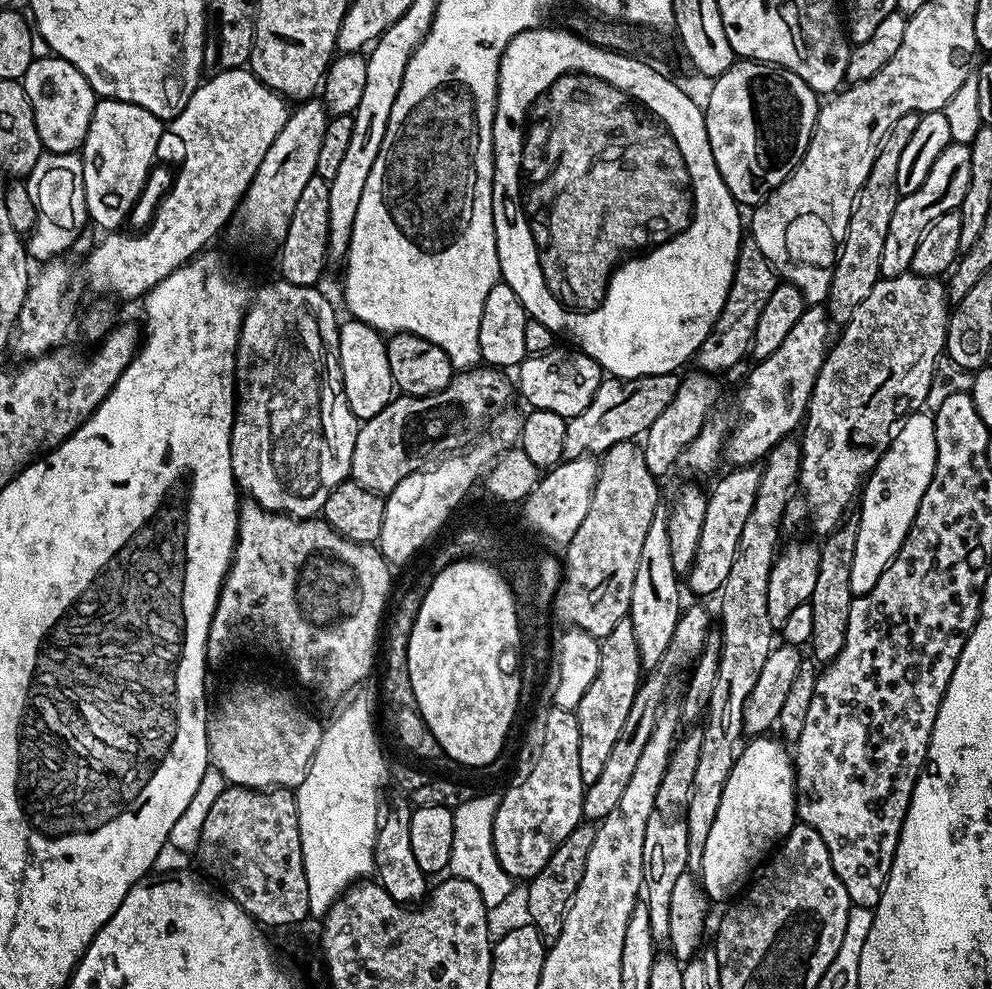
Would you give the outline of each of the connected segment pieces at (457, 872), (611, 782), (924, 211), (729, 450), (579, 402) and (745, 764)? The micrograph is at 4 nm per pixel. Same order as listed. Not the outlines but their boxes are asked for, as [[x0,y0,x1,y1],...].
[[447,792,514,910],[582,602,710,822],[881,144,970,277],[723,307,831,466],[515,350,602,418],[698,736,798,901]]

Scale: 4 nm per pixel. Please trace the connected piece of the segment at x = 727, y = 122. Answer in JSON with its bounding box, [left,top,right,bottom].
[704,58,820,204]

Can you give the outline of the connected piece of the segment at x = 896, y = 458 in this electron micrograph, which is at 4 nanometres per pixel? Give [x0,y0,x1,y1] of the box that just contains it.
[850,410,936,597]

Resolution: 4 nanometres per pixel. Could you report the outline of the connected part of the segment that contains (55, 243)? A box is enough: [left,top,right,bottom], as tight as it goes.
[26,152,90,262]

